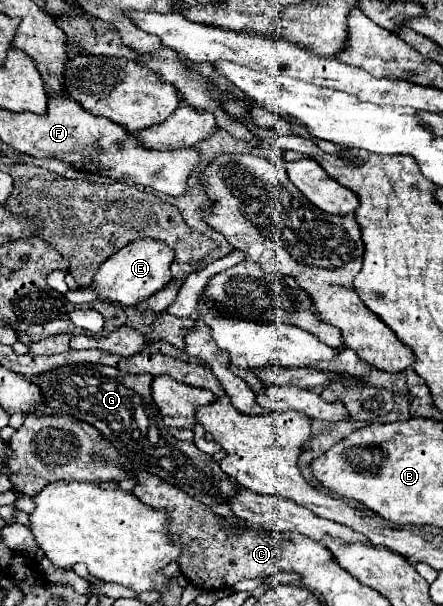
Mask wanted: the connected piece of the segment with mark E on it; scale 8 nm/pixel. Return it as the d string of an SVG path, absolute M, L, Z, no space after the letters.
M134 240L132 244L124 246L120 252L110 256L100 266L90 286L68 290L66 298L72 304L104 300L104 302L118 302L122 306L136 306L138 302L154 296L158 290L162 290L172 280L170 264L172 264L170 248L164 248L164 244L160 244L158 240Z

